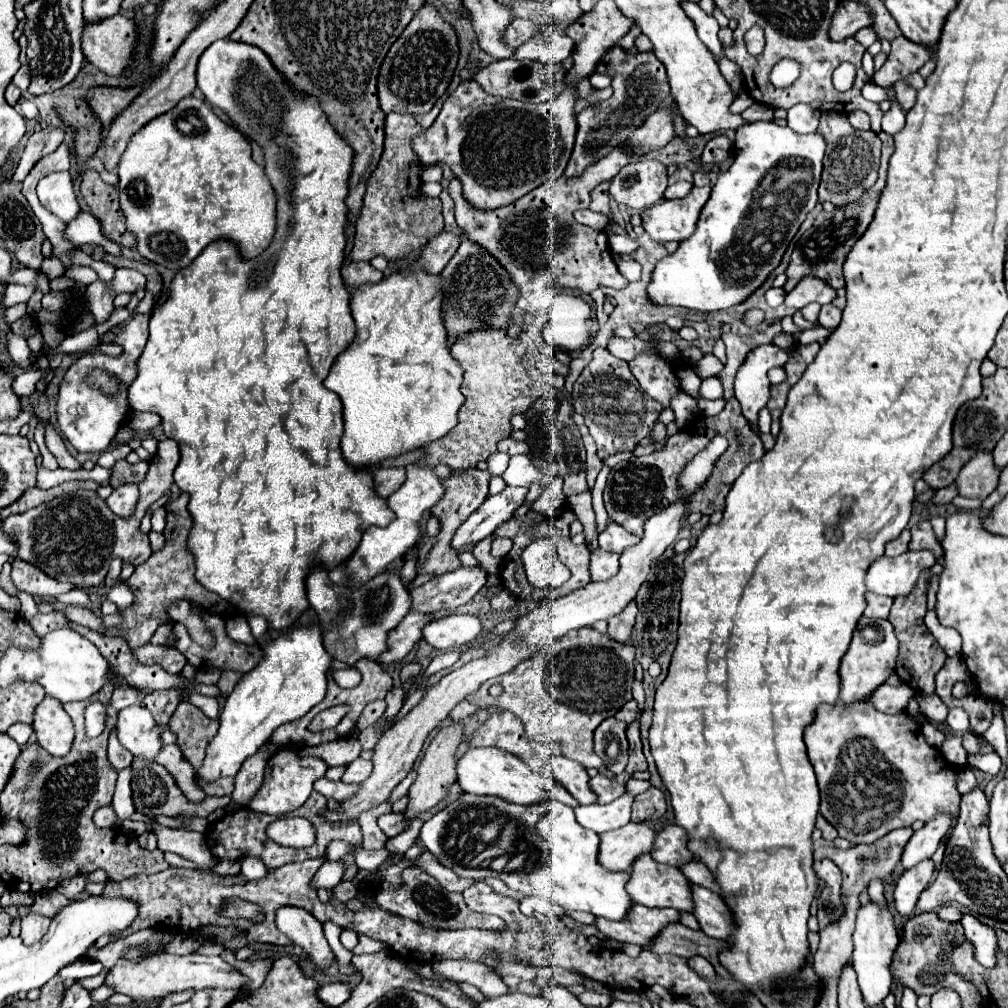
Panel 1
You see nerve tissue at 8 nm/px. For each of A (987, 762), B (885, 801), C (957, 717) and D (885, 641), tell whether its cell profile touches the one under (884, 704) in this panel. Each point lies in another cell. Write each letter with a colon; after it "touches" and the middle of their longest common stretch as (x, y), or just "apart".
A: apart
B: touches (882, 711)
C: apart
D: touches (873, 690)

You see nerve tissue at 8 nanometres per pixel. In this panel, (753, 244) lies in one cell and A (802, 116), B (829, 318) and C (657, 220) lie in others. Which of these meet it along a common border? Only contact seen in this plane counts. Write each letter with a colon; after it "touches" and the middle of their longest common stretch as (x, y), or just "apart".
A: touches (800, 133)
B: apart
C: touches (698, 217)

